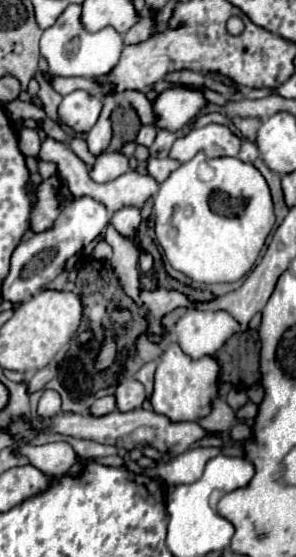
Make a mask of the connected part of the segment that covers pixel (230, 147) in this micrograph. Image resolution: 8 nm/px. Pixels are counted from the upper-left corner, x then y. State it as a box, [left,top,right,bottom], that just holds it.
[169,123,241,163]

